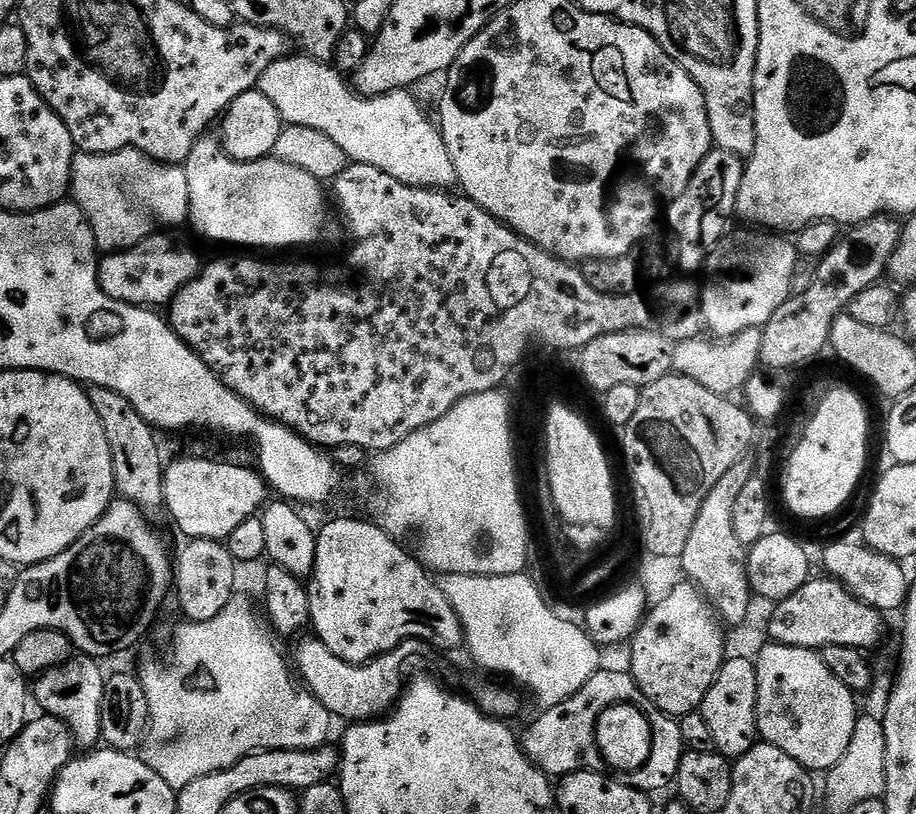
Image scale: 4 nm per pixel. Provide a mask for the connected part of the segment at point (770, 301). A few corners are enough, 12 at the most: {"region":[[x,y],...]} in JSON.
{"region":[[766,230],[725,235],[698,310],[720,340],[763,328],[800,255]]}

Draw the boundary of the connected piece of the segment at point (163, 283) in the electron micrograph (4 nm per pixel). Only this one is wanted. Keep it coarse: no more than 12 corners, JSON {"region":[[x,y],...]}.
{"region":[[176,234],[100,260],[110,298],[171,305],[202,259]]}

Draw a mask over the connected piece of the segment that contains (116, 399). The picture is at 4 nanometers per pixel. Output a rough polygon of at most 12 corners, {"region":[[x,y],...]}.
{"region":[[89,387],[117,493],[164,516],[157,429],[114,390]]}

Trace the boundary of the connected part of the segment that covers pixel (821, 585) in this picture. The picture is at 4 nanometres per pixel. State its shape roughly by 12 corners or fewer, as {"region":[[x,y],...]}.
{"region":[[834,578],[776,604],[769,641],[878,647],[885,617]]}

